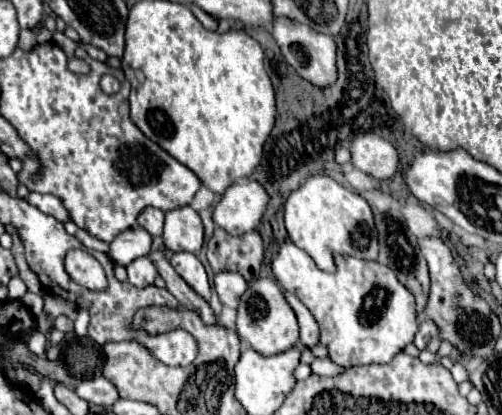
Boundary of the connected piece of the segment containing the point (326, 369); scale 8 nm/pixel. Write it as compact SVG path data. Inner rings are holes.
M313 359L311 371L317 373L317 375L339 375L339 373L343 373L345 369L339 367L339 365L335 365L335 363L329 361L329 359Z

